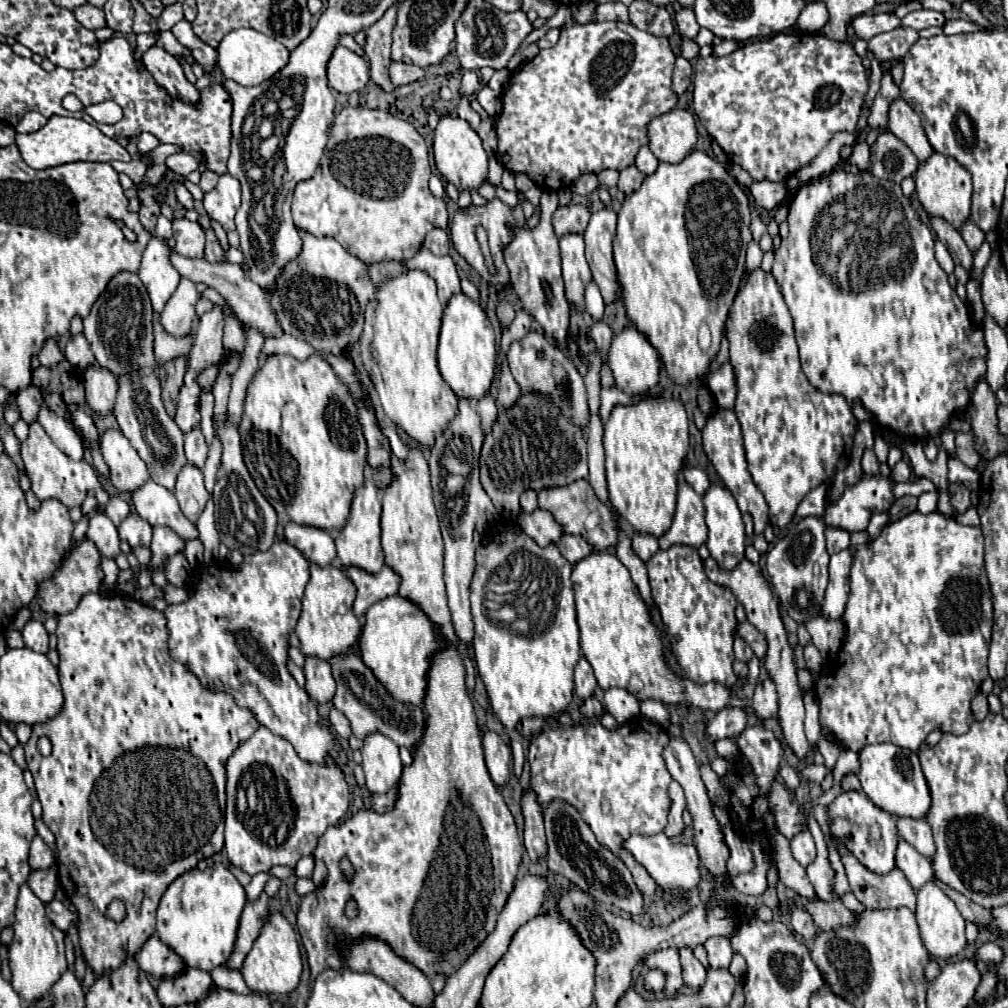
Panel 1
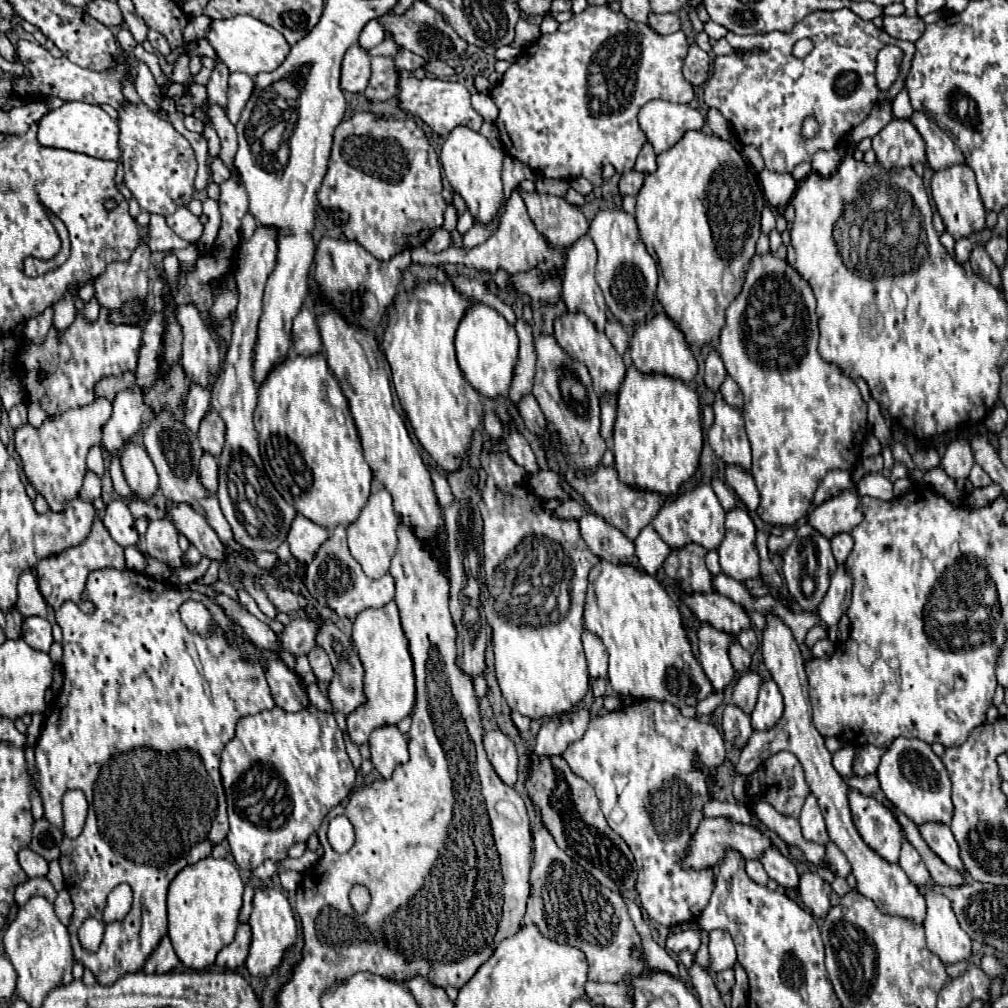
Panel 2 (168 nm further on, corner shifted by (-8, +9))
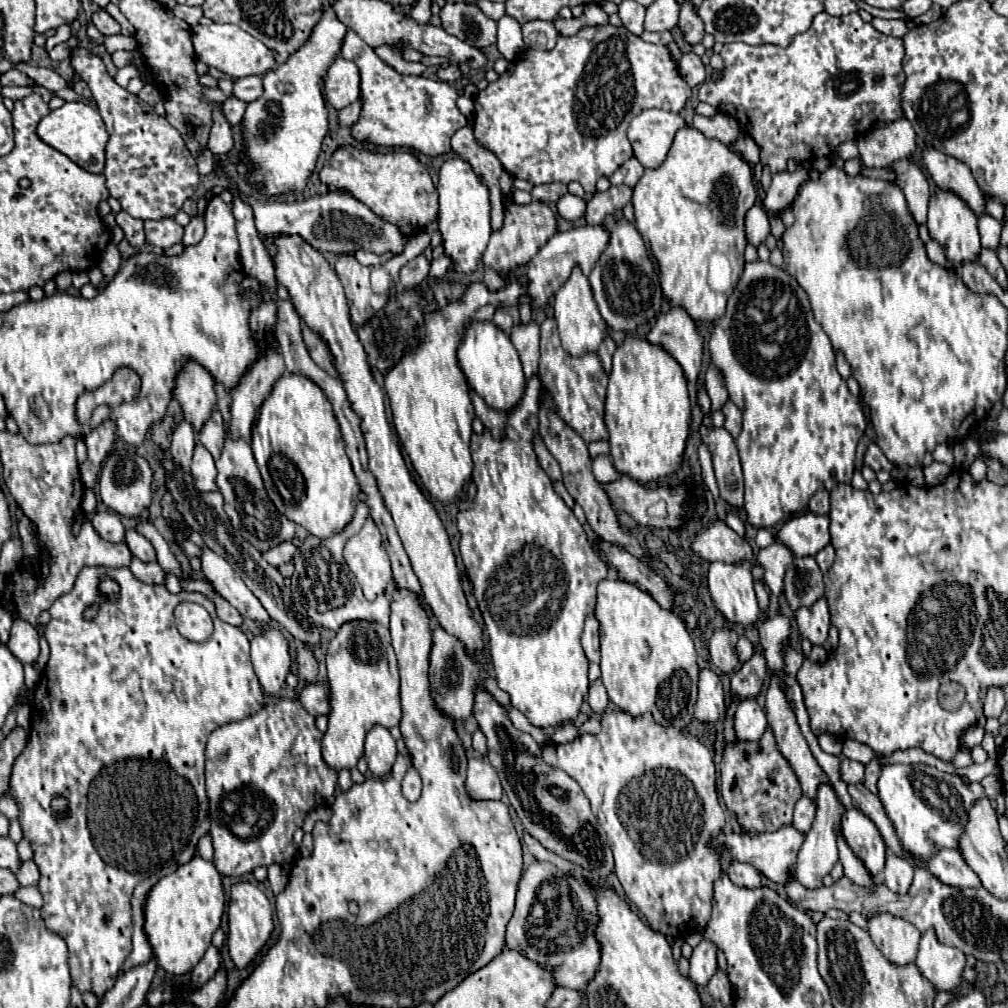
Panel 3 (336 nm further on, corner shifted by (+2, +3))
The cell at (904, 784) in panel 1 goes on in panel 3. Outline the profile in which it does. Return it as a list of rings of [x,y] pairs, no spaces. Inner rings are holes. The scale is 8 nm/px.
[[[923,763],[885,765],[877,787],[887,817],[893,821],[893,827],[901,837],[901,845],[923,861],[933,859],[941,849],[957,849],[969,809],[975,801],[985,797],[979,783],[965,781],[961,775],[949,775]]]

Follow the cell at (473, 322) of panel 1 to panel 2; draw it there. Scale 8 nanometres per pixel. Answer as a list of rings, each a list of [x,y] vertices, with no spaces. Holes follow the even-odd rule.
[[[473,303],[455,335],[455,349],[457,349],[457,363],[463,371],[463,377],[475,387],[475,391],[481,397],[499,397],[509,393],[511,377],[513,377],[513,367],[517,363],[517,333],[515,327],[505,321],[501,313],[495,309],[483,305],[483,303]]]

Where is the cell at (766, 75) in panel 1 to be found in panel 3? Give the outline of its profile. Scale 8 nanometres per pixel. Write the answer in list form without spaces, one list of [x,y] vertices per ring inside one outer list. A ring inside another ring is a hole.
[[[823,11],[813,19],[811,27],[805,33],[799,33],[799,35],[793,37],[793,41],[791,41],[791,45],[787,49],[777,47],[777,45],[759,45],[753,51],[755,51],[753,57],[749,57],[745,61],[737,57],[737,65],[725,67],[723,69],[723,77],[719,81],[705,81],[699,87],[699,99],[707,101],[707,103],[711,103],[715,107],[725,107],[725,111],[739,121],[741,131],[751,135],[755,139],[755,143],[761,147],[761,163],[769,165],[771,173],[785,171],[789,157],[793,157],[799,165],[803,161],[807,161],[807,159],[813,161],[817,157],[827,157],[839,143],[857,139],[861,133],[869,131],[875,123],[879,123],[879,121],[895,121],[895,119],[903,117],[903,113],[901,113],[901,89],[903,89],[903,83],[905,83],[905,73],[903,73],[903,67],[901,67],[903,41],[899,37],[889,37],[889,35],[879,33],[877,29],[873,29],[871,23],[865,23],[857,13],[845,15],[845,17],[833,17],[833,15]]]

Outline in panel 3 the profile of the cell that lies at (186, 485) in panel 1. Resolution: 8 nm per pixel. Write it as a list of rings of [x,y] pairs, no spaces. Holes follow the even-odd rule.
[[[197,443],[195,445],[195,453],[193,453],[193,463],[191,463],[191,475],[195,479],[195,487],[199,491],[217,491],[217,469],[215,469],[215,461],[211,457],[211,453]]]

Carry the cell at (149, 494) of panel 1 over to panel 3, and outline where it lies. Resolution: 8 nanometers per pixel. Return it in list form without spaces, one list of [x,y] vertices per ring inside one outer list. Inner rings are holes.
[[[203,547],[201,555],[203,575],[209,579],[209,583],[215,587],[215,591],[225,597],[243,617],[259,623],[271,623],[273,619],[261,605],[261,601],[251,593],[251,589],[243,583],[243,579],[233,571],[233,567],[213,553],[209,547]]]

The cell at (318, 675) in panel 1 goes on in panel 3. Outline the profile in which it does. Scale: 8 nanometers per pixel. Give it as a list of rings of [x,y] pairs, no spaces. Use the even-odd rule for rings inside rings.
[[[299,645],[295,651],[295,663],[297,663],[297,675],[299,679],[307,681],[307,683],[315,683],[317,681],[317,659],[311,651],[309,645]]]

